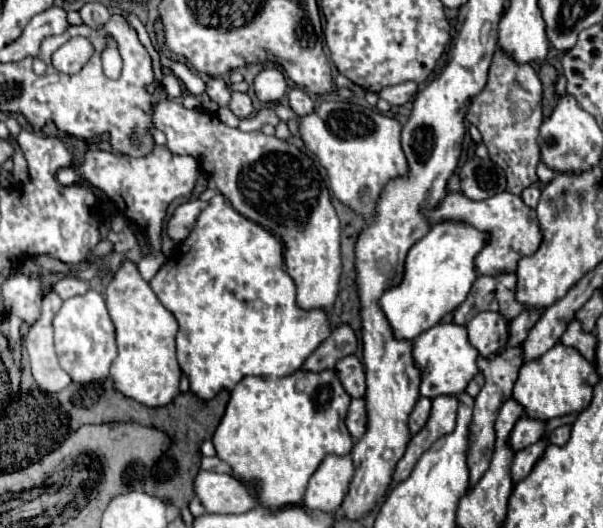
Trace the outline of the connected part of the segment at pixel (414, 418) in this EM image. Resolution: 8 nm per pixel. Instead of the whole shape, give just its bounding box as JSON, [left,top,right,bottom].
[409,397,431,433]

